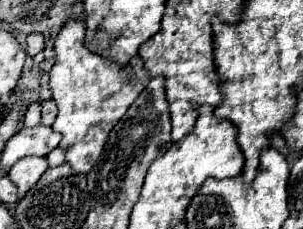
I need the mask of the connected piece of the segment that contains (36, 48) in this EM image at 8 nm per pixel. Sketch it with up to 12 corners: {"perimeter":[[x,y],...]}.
{"perimeter":[[43,34],[27,36],[27,52],[35,56],[45,46]]}

